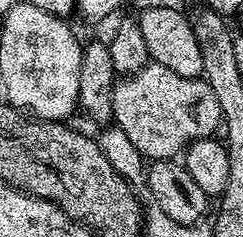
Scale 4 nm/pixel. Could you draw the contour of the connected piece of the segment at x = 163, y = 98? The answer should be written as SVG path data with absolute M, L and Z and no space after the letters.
M155 63L117 80L112 88L112 121L115 128L126 131L126 139L134 143L141 158L152 161L179 158L193 141L212 137L222 125L220 104L207 81L183 77Z

